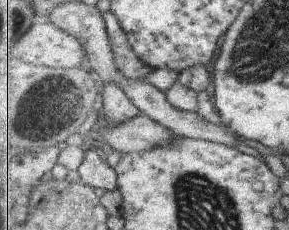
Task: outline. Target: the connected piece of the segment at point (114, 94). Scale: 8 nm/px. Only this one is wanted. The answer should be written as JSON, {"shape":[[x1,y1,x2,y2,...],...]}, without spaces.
{"shape":[[116,82,105,84,103,114,110,124,122,124,142,115,142,110,134,104,134,100,124,92,124,88]]}

